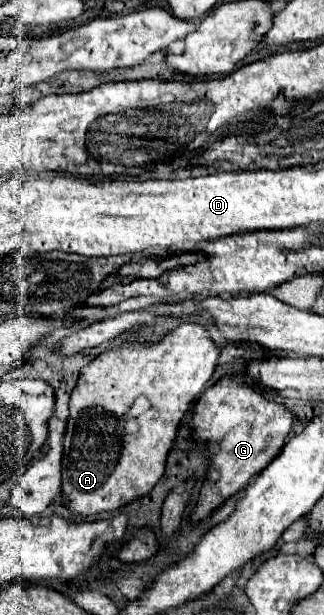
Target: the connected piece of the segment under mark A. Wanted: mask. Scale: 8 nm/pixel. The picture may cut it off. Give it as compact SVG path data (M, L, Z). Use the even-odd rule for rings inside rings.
M185 321L177 329L167 331L161 341L153 345L125 341L121 347L97 355L87 367L81 369L79 383L71 393L71 415L67 421L63 451L61 489L71 511L81 517L97 515L101 511L115 511L125 503L147 495L157 485L157 481L163 477L167 455L177 439L179 423L201 397L205 383L215 371L219 353L221 351L209 337L203 323ZM139 395L147 395L151 399L151 407L147 413L135 417L133 425L129 425L129 407Z

